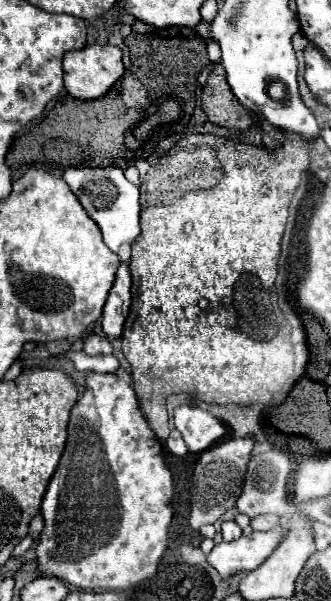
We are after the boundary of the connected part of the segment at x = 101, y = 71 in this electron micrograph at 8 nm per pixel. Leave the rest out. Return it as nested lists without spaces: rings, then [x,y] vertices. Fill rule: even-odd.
[[[90,44],[82,50],[72,50],[64,56],[64,88],[70,96],[80,100],[94,100],[108,92],[108,88],[124,74],[122,50],[110,44]]]

